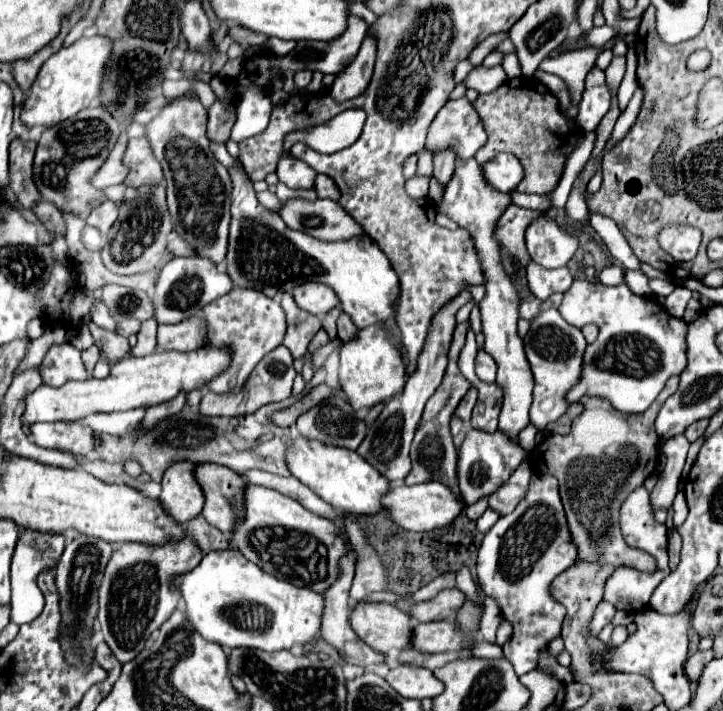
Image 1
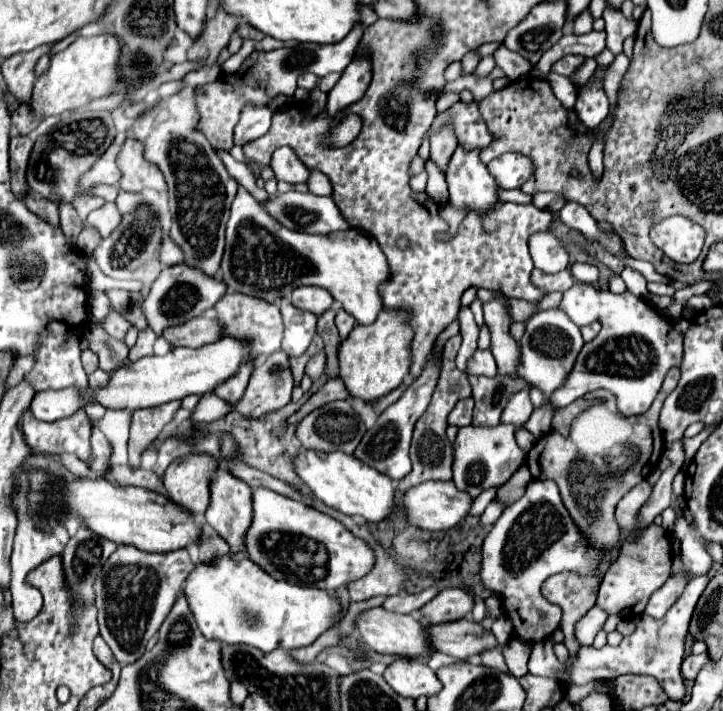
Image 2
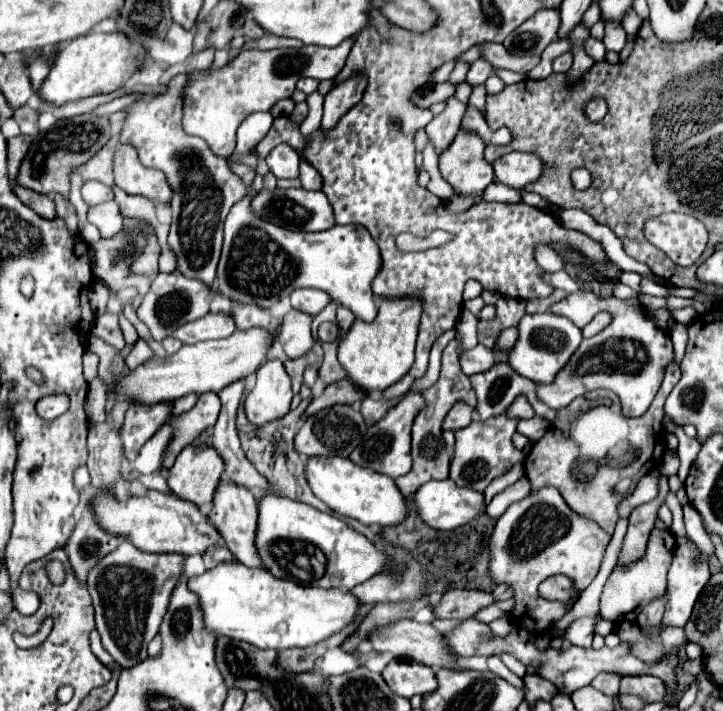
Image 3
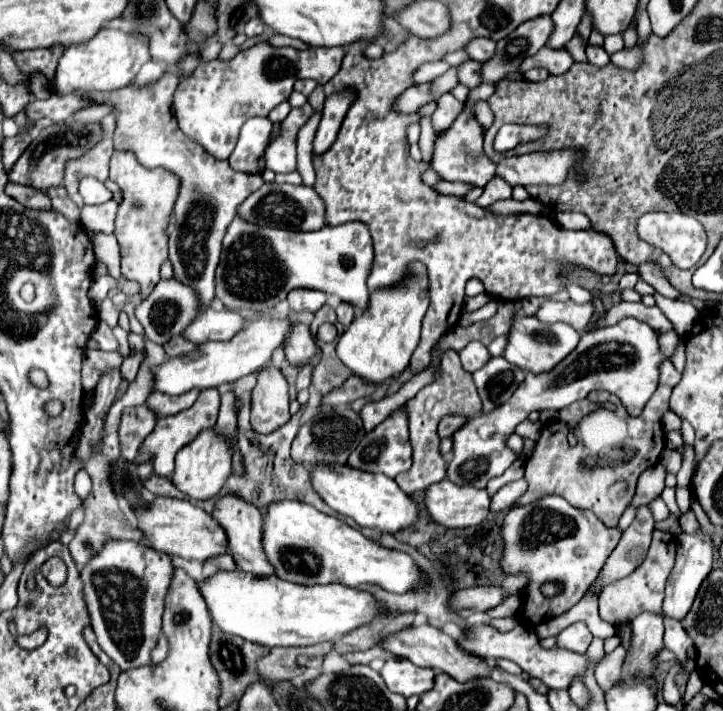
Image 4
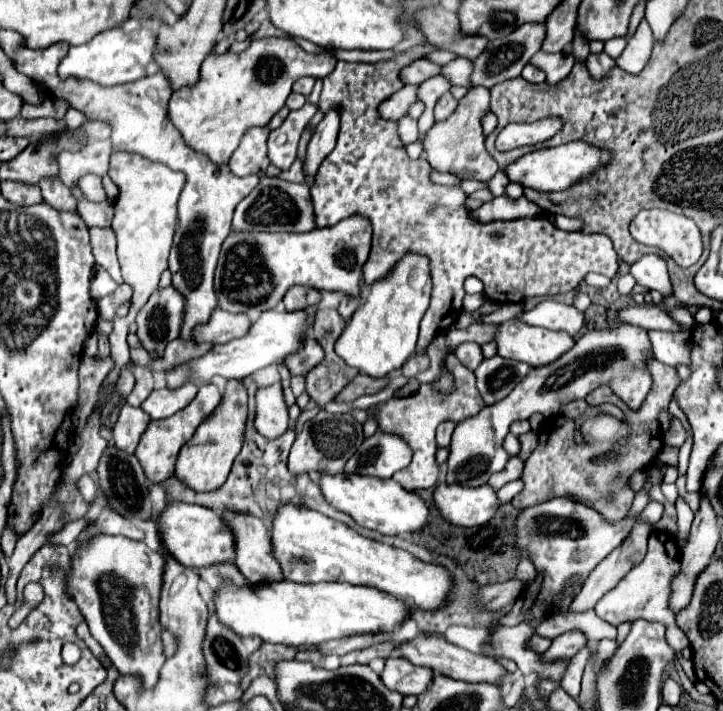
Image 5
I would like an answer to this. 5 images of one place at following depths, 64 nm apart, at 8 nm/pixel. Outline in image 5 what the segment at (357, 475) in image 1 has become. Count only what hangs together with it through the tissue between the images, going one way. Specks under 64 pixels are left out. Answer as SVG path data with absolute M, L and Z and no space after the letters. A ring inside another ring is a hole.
M322 474L320 488L322 488L326 500L334 508L350 514L356 520L356 524L360 524L362 528L370 528L370 530L376 530L386 536L416 534L416 532L422 532L430 524L428 504L416 492L404 490L392 478L382 480L382 478L372 478L372 476L348 476L348 474L328 476L328 474Z

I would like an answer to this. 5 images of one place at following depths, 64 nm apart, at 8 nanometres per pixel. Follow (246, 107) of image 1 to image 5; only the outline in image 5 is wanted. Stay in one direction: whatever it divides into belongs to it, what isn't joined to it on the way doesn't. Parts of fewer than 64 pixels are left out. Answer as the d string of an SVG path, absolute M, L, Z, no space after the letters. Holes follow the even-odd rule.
M250 128L246 136L240 142L240 148L232 154L230 158L230 170L236 176L264 176L266 168L270 166L268 152L266 152L266 140L268 140L270 130L264 128Z

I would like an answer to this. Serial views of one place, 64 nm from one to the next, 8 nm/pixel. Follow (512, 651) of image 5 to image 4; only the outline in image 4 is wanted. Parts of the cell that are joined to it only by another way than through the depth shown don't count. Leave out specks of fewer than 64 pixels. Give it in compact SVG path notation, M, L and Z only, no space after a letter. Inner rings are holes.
M518 624L516 628L508 630L508 632L500 632L494 626L470 626L468 628L468 638L462 642L462 648L486 658L486 660L498 660L498 658L508 658L512 662L516 662L528 676L540 678L548 688L568 688L568 684L572 682L574 676L584 674L586 666L588 666L588 658L584 654L576 654L576 652L566 652L562 648L552 648L552 650L544 650L538 644L538 636L534 634L534 630L530 630L524 624Z

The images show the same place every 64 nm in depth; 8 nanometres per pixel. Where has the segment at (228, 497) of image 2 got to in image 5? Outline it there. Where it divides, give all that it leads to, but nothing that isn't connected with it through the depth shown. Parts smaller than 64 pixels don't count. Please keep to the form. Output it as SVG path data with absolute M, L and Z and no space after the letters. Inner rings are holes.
M222 512L222 516L236 536L236 566L246 580L252 586L284 580L280 564L272 556L272 540L266 524L258 518L232 512Z

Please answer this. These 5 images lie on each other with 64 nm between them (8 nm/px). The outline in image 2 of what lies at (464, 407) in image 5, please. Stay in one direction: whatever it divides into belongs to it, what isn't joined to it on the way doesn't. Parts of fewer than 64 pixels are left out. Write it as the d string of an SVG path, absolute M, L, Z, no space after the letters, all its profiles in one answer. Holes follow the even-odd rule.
M458 334L458 336L450 338L444 346L440 380L434 388L428 410L420 416L420 420L416 422L416 428L414 428L414 436L412 436L412 472L398 482L398 492L406 492L408 488L412 488L420 482L426 482L426 480L450 480L452 478L452 444L446 440L446 416L458 400L472 398L468 376L464 372L460 372L454 364L460 342L462 342L462 338Z

